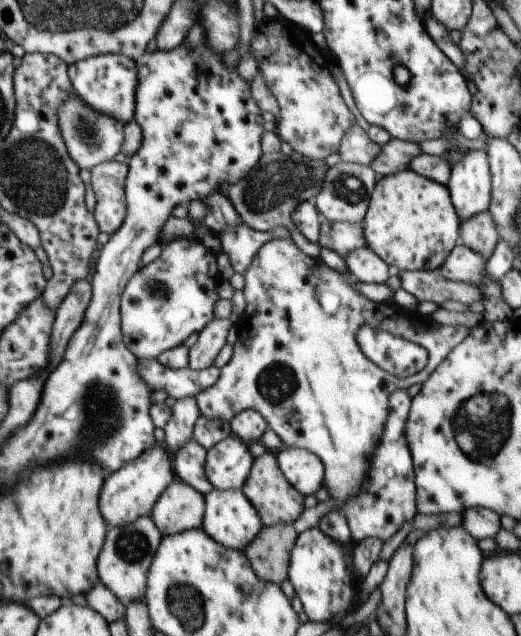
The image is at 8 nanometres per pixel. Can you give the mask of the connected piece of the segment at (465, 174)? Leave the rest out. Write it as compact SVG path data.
M468 150L462 161L453 165L446 186L462 222L479 213L488 212L491 202L491 171L487 153Z

